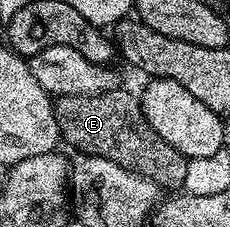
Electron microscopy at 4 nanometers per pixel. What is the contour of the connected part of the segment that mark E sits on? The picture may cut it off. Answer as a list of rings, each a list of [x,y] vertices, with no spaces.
[[[114,89],[95,95],[59,95],[52,100],[55,131],[74,148],[74,152],[95,157],[107,157],[123,169],[151,181],[159,189],[184,188],[189,159],[170,143],[163,141],[145,119],[136,94]]]

